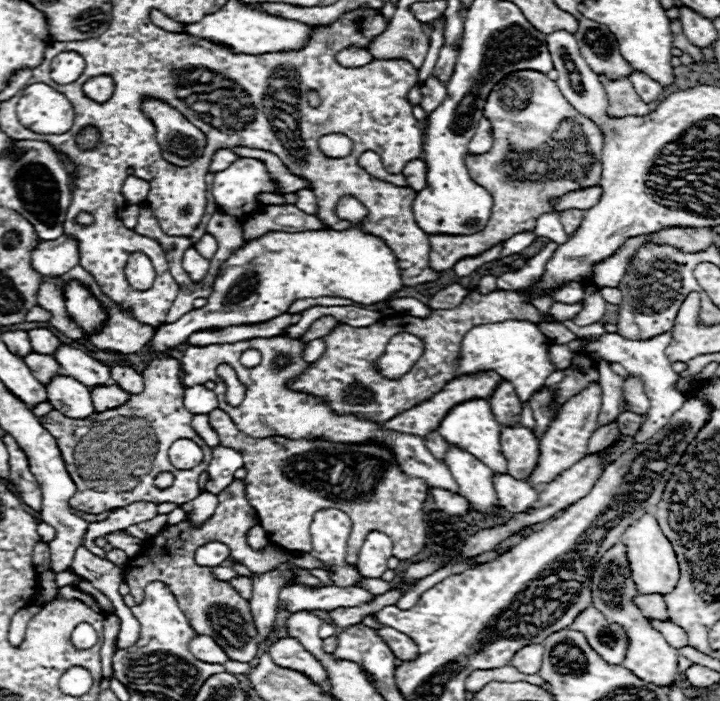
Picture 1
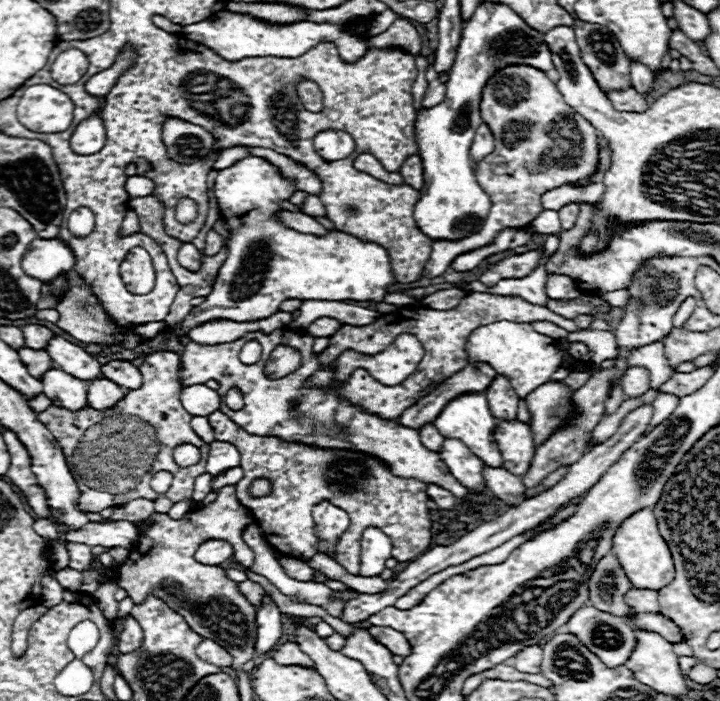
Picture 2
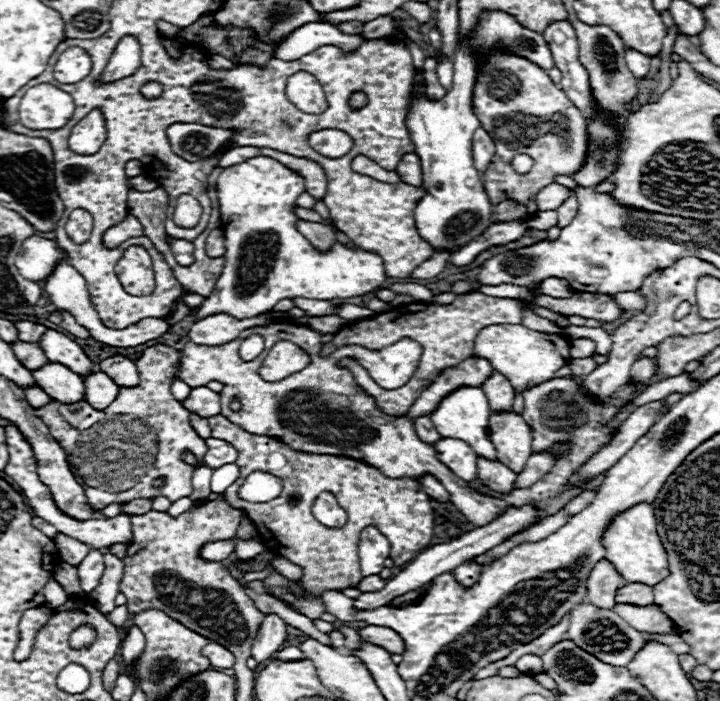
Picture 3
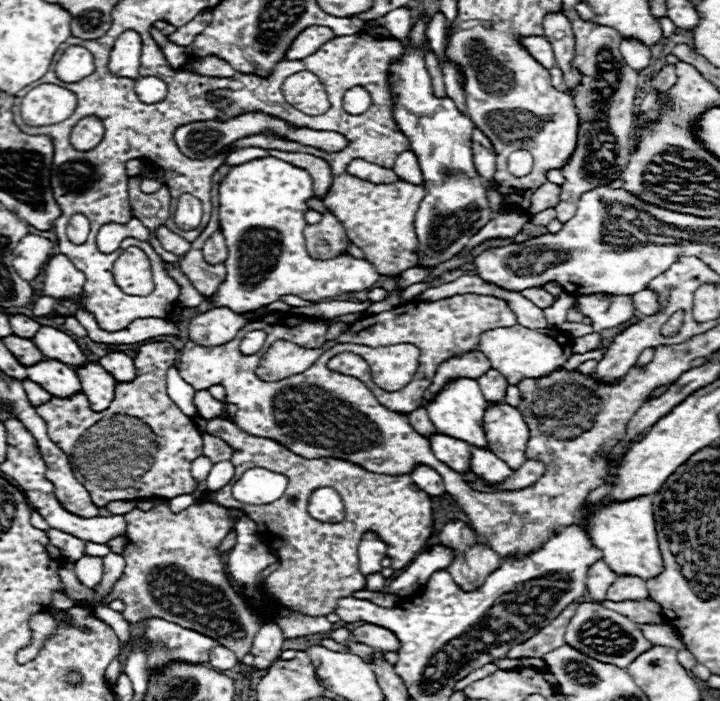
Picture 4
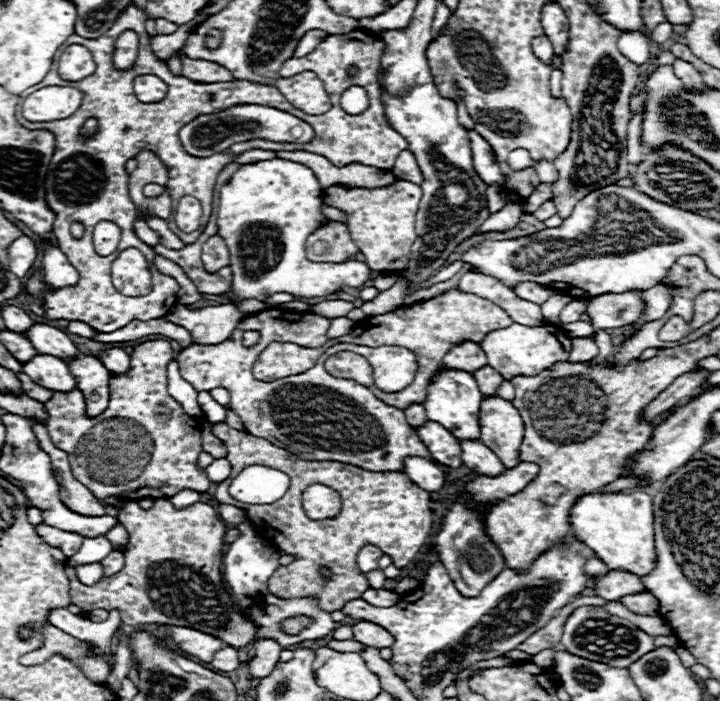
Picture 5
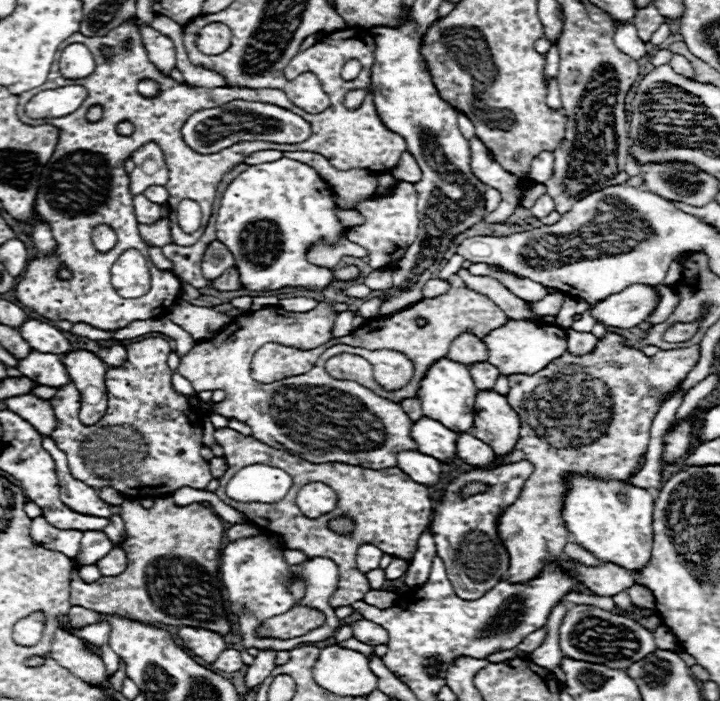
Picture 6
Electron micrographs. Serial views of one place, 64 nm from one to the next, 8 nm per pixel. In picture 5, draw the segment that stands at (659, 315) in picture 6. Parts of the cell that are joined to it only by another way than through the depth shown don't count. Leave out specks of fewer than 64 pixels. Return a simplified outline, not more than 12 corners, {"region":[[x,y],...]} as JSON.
{"region":[[664,286],[642,292],[646,320],[662,318],[670,306]]}

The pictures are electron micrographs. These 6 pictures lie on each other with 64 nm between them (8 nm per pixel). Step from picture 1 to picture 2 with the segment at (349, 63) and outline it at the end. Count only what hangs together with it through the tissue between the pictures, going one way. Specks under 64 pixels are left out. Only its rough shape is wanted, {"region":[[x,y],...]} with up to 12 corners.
{"region":[[226,12],[180,34],[228,60],[304,54],[324,38],[344,62],[368,52],[338,24],[276,24]]}

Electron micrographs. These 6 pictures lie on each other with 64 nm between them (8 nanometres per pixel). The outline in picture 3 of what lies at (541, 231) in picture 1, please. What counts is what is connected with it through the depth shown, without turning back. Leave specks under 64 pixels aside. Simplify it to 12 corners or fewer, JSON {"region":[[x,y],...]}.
{"region":[[556,210],[536,212],[526,220],[528,228],[548,230],[556,226]]}

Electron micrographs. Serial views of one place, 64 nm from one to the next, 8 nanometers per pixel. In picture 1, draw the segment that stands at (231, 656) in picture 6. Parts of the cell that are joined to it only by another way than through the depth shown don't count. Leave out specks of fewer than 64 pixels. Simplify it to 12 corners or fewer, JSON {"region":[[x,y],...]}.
{"region":[[196,634],[190,652],[210,664],[230,660],[210,636]]}

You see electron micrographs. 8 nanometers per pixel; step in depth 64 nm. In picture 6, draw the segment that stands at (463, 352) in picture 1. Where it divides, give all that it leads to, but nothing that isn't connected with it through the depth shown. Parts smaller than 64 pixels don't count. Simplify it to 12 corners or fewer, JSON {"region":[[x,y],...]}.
{"region":[[510,320],[484,344],[500,374],[560,358],[566,330]]}

